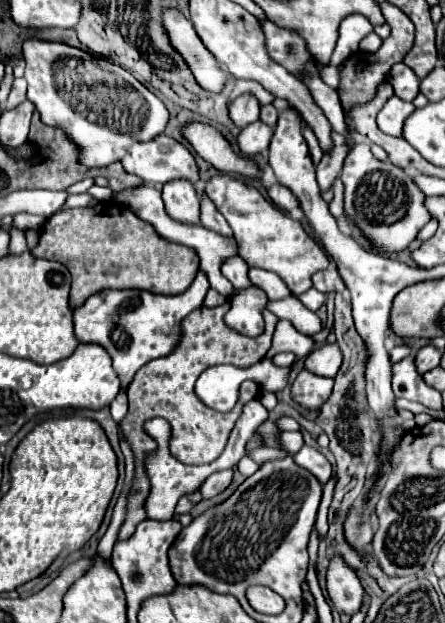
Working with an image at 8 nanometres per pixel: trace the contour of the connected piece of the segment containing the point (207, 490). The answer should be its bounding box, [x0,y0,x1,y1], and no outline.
[200,471,234,499]

